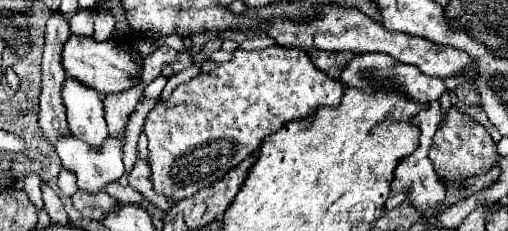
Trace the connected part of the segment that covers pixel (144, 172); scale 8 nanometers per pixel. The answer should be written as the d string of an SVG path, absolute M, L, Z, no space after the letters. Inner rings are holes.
M138 159L136 165L134 165L134 169L130 171L128 183L130 183L138 193L142 193L142 195L148 199L150 205L154 205L154 207L158 207L158 209L162 209L162 211L168 211L172 205L176 205L176 203L170 203L170 199L162 199L162 195L158 195L158 193L154 191L154 187L150 187L150 167L148 167L148 163L142 161L142 159Z

